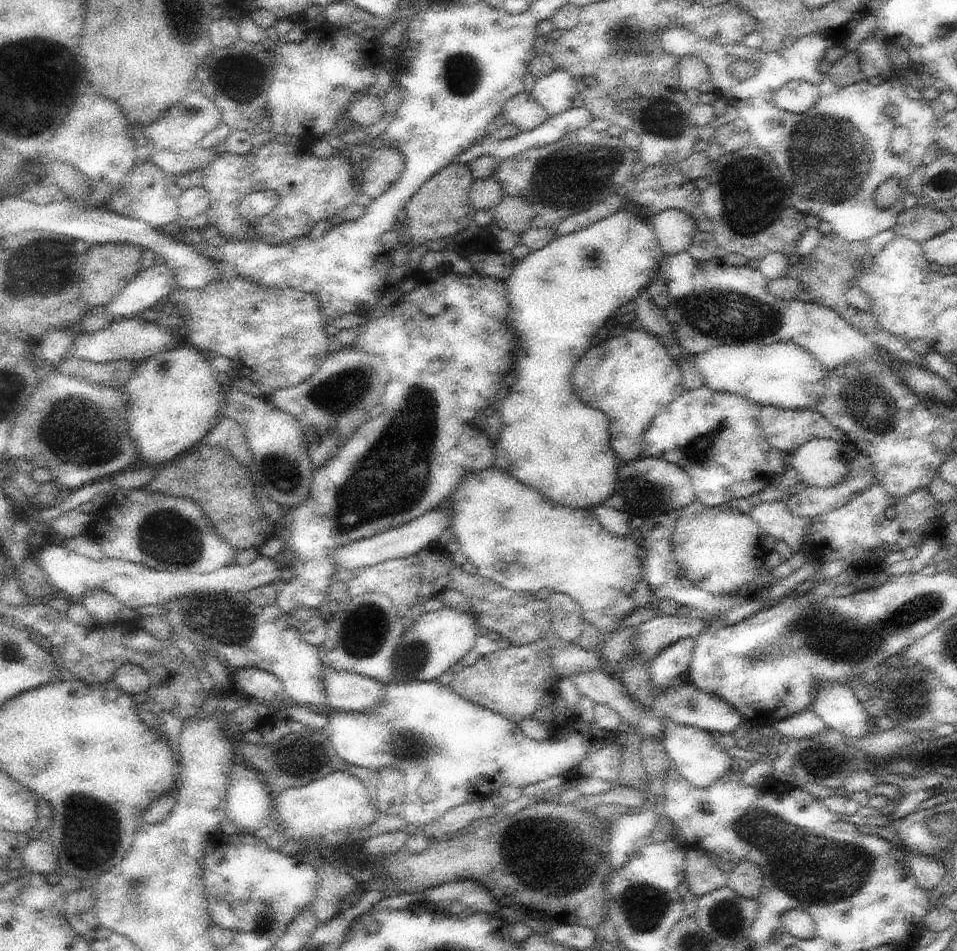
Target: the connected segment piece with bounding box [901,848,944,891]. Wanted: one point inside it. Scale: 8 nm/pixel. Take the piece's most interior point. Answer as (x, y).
(928, 873)

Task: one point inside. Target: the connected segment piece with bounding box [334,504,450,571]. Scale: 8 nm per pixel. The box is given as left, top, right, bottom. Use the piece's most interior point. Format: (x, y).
(403, 541)

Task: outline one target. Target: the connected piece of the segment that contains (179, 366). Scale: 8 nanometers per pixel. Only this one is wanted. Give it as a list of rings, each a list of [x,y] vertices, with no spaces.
[[[192,345],[176,347],[141,362],[124,387],[128,428],[140,458],[161,466],[200,444],[218,421],[224,392],[223,379],[211,365],[211,356]]]

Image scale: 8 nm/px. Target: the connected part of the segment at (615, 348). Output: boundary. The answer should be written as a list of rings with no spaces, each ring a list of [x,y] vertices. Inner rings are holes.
[[[641,326],[587,350],[572,372],[576,396],[609,416],[612,448],[621,462],[632,462],[644,453],[644,436],[652,420],[682,394],[680,366],[660,339]]]

